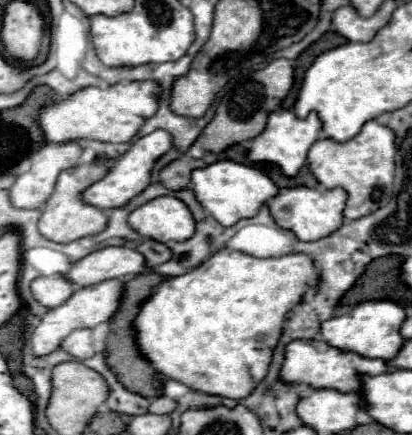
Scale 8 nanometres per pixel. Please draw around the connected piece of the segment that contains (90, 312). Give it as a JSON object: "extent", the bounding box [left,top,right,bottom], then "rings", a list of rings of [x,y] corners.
{"extent":[31,280,123,356],"rings":[[[105,280],[87,288],[79,288],[77,292],[73,292],[73,296],[57,308],[51,308],[35,326],[33,336],[31,336],[31,348],[35,356],[47,356],[53,350],[59,348],[59,344],[73,334],[75,330],[81,328],[95,328],[97,324],[109,322],[109,318],[115,314],[115,310],[119,310],[119,294],[123,290],[123,282],[121,280]]]}

